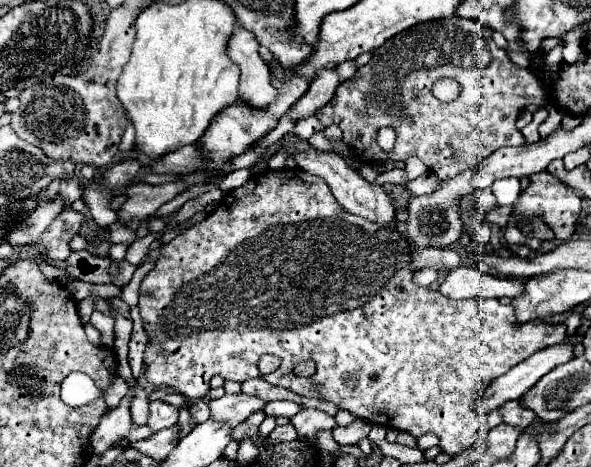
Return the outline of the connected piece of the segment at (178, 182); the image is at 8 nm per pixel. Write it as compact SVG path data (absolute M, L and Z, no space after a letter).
M175 179L163 185L149 185L149 183L135 183L131 185L125 195L127 201L119 209L119 221L127 223L131 219L147 219L153 215L163 203L171 201L177 193L185 191L187 183L183 179Z

